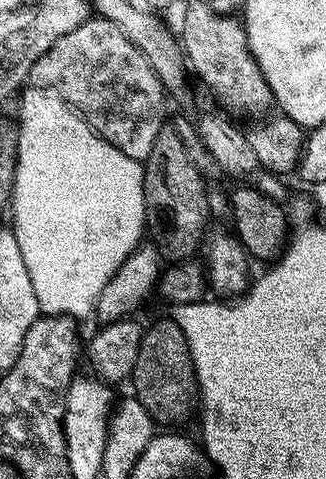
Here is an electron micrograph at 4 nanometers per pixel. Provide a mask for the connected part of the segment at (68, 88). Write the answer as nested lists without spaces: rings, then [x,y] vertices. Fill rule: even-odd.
[[[90,17],[79,29],[59,37],[59,41],[35,61],[29,83],[63,97],[97,134],[132,159],[147,159],[155,137],[167,123],[167,94],[155,69],[124,36],[119,25],[109,19]]]

